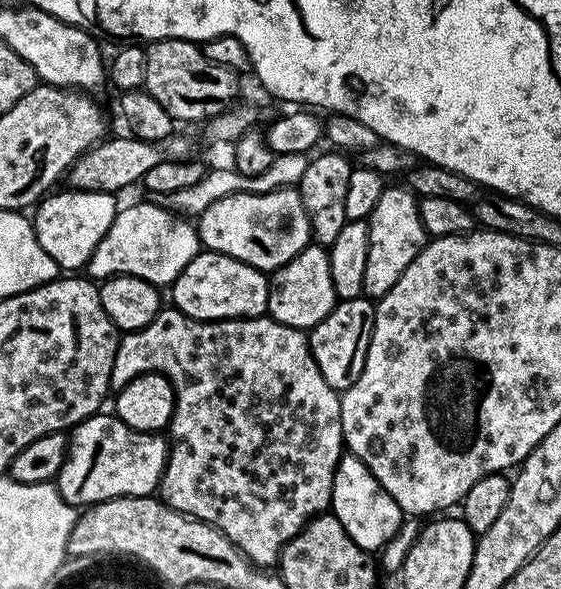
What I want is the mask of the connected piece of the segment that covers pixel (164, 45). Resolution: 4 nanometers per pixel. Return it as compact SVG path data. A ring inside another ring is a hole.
M187 40L152 41L145 49L147 75L143 86L171 115L174 121L203 123L227 109L233 102L239 85L238 74L221 64L213 64L203 55L196 42Z

